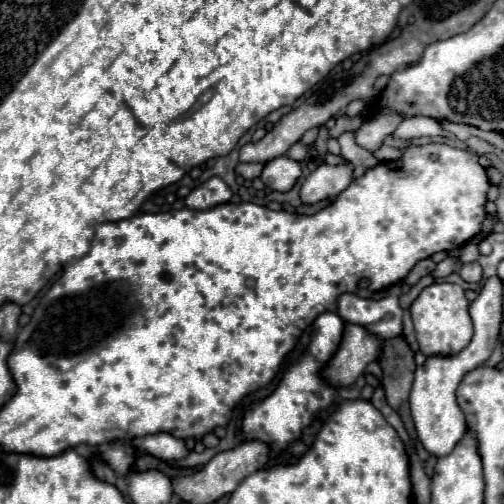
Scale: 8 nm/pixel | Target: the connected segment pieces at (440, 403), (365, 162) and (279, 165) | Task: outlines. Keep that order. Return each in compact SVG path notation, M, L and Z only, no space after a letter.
M497 276L489 278L485 282L477 300L469 306L469 314L475 324L475 334L473 334L469 346L455 356L429 356L427 362L415 370L415 380L413 380L413 388L409 394L409 406L411 406L411 416L415 422L417 436L423 444L423 448L437 458L451 454L455 444L465 436L465 432L467 432L465 418L463 418L461 408L455 402L455 390L469 370L481 366L491 356L497 336L499 336L499 330L501 330L503 284Z
M345 132L337 140L341 144L341 156L345 160L349 160L351 164L355 164L355 170L353 170L355 178L361 178L367 170L371 170L371 168L375 168L375 164L379 164L379 160L369 150L355 144L353 132Z
M279 156L271 162L267 162L261 172L263 184L269 186L271 190L279 190L279 192L291 190L299 176L301 176L301 166L299 166L299 162L291 160L289 156Z

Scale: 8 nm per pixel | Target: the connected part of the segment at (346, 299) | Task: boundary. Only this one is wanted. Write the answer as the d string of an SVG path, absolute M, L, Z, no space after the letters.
M401 284L389 288L381 300L361 298L357 294L341 294L337 298L337 314L351 324L361 324L379 338L395 338L403 332L403 310L399 306Z

